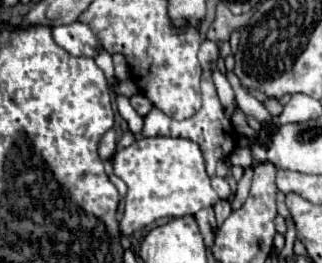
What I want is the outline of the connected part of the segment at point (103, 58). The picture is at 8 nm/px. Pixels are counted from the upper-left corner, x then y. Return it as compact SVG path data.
M101 49L101 53L95 57L95 63L103 69L109 87L113 87L113 85L115 85L115 73L113 73L113 61L111 61L111 55L109 55L105 49Z

